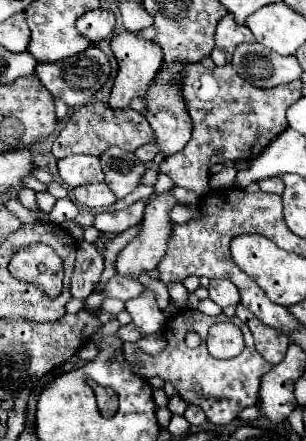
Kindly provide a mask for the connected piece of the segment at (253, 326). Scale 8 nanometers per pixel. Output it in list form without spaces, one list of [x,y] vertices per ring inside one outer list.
[[[237,307],[237,317],[243,317],[241,321],[245,321],[255,337],[255,347],[257,351],[273,365],[281,363],[285,353],[287,353],[287,347],[289,347],[289,337],[285,337],[283,333],[279,335],[277,329],[269,329],[265,327],[249,309],[245,307]]]

